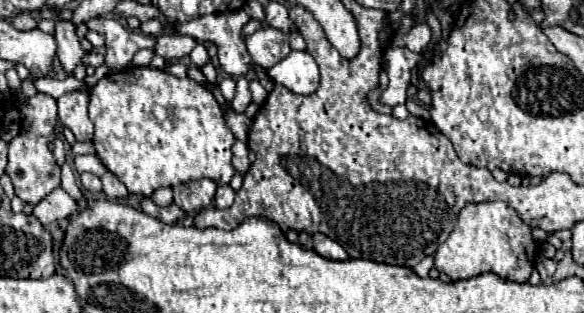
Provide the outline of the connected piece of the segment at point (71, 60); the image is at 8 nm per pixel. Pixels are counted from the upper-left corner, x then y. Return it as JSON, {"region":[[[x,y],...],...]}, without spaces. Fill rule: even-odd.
{"region":[[[57,20],[55,26],[55,38],[57,38],[57,56],[61,60],[63,70],[73,76],[77,66],[103,66],[105,64],[105,56],[99,52],[85,52],[81,48],[81,42],[75,34],[75,26],[73,22],[65,22],[65,20]]]}

